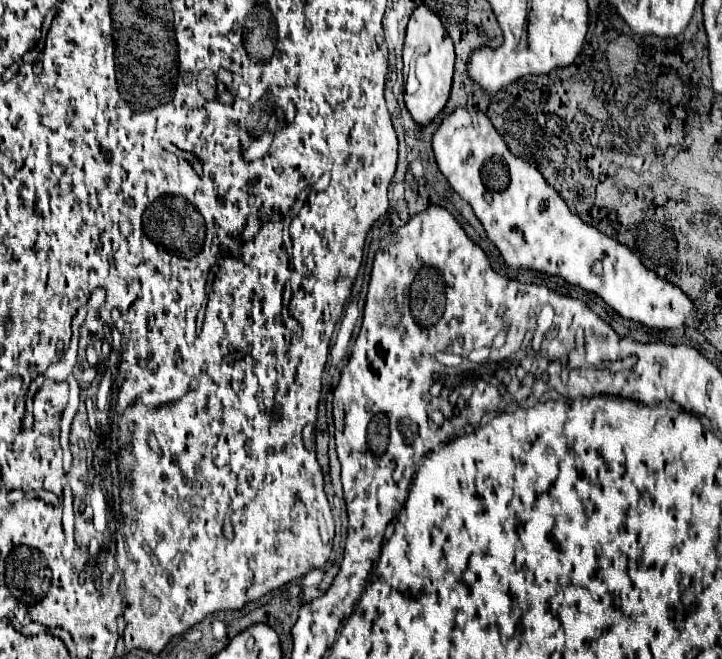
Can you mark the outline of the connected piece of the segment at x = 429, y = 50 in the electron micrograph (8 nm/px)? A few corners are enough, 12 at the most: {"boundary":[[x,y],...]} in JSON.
{"boundary":[[428,7],[412,11],[404,43],[404,91],[414,121],[446,105],[454,73],[452,39]]}

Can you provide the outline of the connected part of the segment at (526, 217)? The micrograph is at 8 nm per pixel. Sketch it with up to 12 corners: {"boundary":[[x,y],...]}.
{"boundary":[[484,113],[432,135],[438,169],[510,267],[560,275],[622,317],[694,303],[574,215]]}

